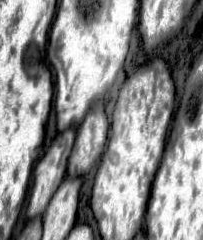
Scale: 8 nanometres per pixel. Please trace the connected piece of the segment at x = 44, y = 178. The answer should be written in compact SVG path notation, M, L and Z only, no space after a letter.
M65 129L63 133L57 133L45 155L33 167L33 185L29 191L29 207L27 207L29 219L33 219L35 215L43 215L49 199L63 181L73 141L75 141L75 129Z

